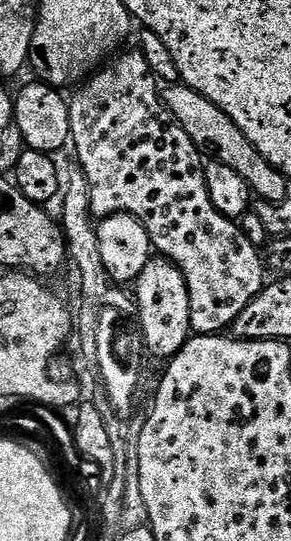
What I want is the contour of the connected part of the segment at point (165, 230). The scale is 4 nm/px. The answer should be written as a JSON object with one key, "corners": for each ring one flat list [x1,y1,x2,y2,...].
{"corners":[[141,51,133,52,134,53,123,52,121,55,118,55,123,55,123,57,115,56,109,63,103,64,101,68,77,90,79,93,76,94,74,98,71,96,68,101,70,107,70,135,73,148,87,149,87,151,90,152,84,154,83,157,80,158,80,164,82,168,86,170,86,178,90,181,91,190,94,190,94,192,90,194,90,211,94,214,95,218,98,219,108,217,111,213,127,213,140,222,144,227,144,231,148,231,148,239,150,240,153,252,167,257,184,275,184,283,188,283,191,330,193,330,195,334,204,337,212,337,229,330,231,326,233,326,234,320,240,315,240,311,244,311,244,307,248,307,248,303,252,303,252,299,256,299,258,292,264,288,264,282,267,280,267,270,264,268,264,257,260,249,249,242,248,235,244,235,242,226,237,220,220,215,220,211,216,211,216,207,212,207,212,199,208,199,208,183,206,182,204,154,198,150,196,143,192,143,192,139,188,139,188,134,184,132,184,127,180,127,180,123,174,121,173,117,170,116,170,112,166,110,166,106,162,104,160,82,158,78,155,77,154,72,148,67,148,59,144,59,144,55]]}

